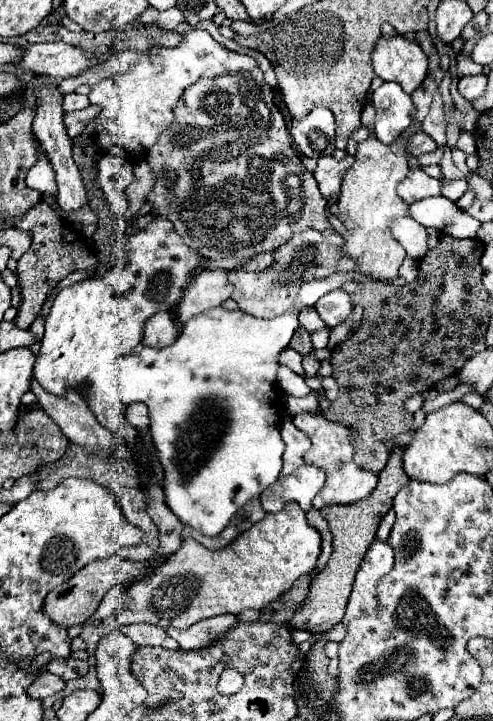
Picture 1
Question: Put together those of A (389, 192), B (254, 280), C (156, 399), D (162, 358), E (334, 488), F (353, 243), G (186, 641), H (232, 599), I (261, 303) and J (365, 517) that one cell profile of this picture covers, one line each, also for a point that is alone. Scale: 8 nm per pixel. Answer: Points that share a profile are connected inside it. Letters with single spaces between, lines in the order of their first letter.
A F
B I
C D
E
G
H
J

